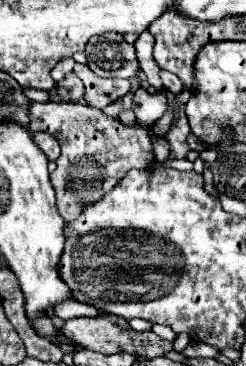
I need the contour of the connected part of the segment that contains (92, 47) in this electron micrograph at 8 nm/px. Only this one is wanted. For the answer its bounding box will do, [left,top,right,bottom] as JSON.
[86,33,140,79]

